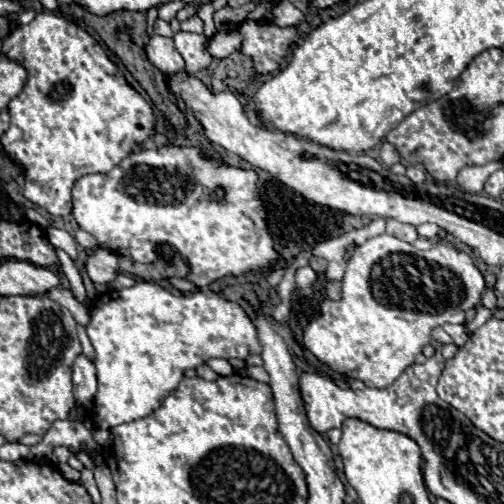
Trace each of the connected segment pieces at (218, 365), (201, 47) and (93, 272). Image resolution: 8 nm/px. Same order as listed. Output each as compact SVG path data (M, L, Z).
M210 359L208 365L210 365L210 369L216 371L218 375L232 375L232 373L234 373L232 365L230 365L226 359Z
M186 31L176 33L176 49L184 57L188 73L198 73L208 69L208 65L212 63L212 55L208 53L210 41L212 37L204 37L196 33L186 33Z
M96 247L88 253L86 273L94 283L110 283L118 273L118 255L104 247Z

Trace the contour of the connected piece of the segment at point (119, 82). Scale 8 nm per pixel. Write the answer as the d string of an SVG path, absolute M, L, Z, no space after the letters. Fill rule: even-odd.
M42 11L28 25L18 25L2 41L2 55L22 65L28 73L24 89L8 103L10 129L2 137L4 151L24 167L24 197L50 215L66 217L72 213L70 189L74 181L90 173L108 173L128 157L152 133L154 113L144 97L126 83L122 71L108 59L96 39L62 15Z

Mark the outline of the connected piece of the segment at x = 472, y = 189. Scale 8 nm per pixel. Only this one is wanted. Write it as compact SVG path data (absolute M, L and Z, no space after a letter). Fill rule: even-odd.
M488 163L488 165L482 165L482 167L464 167L460 173L458 173L458 185L468 191L468 193L482 193L484 191L484 183L488 181L488 177L500 169L502 163Z

